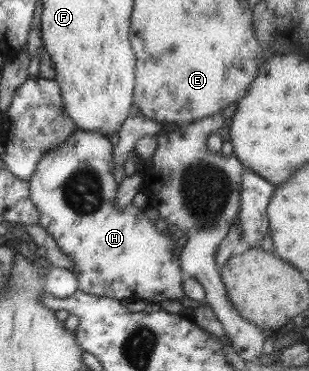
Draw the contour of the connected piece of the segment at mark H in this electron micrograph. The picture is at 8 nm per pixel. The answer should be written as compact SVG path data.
M74 130L61 144L47 149L38 159L36 169L27 179L29 198L39 213L38 225L42 227L56 245L74 262L73 271L77 279L77 289L95 297L108 297L118 301L144 300L159 304L165 301L180 300L182 291L181 269L176 255L172 254L172 236L154 230L143 214L143 210L131 206L117 209L115 191L118 183L112 177L112 138L94 131Z

